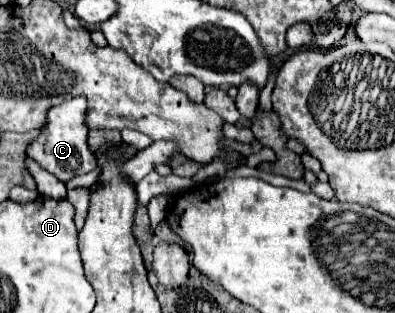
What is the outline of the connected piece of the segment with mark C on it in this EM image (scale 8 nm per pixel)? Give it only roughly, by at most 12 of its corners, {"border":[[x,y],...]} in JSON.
{"border":[[84,98],[50,108],[28,156],[58,180],[96,168]]}

